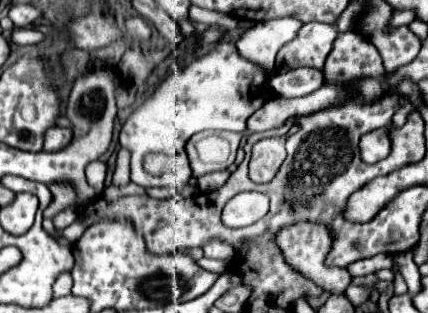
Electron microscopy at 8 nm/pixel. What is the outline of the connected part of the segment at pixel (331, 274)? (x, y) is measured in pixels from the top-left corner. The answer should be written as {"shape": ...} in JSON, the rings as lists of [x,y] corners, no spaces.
{"shape":[[[299,220],[299,222],[283,226],[279,232],[275,232],[273,240],[275,240],[275,246],[283,254],[283,260],[293,270],[297,270],[301,276],[309,278],[311,282],[315,282],[323,290],[327,290],[331,294],[343,294],[345,288],[349,286],[351,274],[345,268],[325,264],[325,258],[327,258],[327,254],[331,250],[331,244],[333,244],[333,228],[329,224],[311,222],[311,220]]]}

